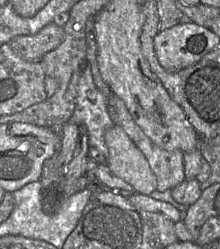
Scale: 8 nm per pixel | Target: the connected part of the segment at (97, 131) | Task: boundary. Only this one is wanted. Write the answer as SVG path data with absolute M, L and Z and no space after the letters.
M87 63L78 81L76 107L69 122L85 125L90 147L100 150L108 159L105 132L114 125L108 109L107 99L94 84L91 65Z

